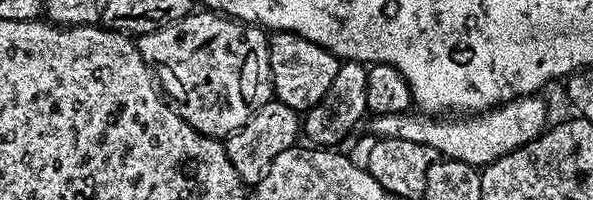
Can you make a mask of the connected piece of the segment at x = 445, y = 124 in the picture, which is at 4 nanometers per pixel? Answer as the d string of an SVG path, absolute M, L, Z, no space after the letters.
M537 95L516 97L505 105L498 105L496 109L472 115L426 115L420 111L383 115L372 118L371 133L377 139L411 139L411 143L423 143L431 147L442 158L484 167L545 132L547 120L541 99Z

